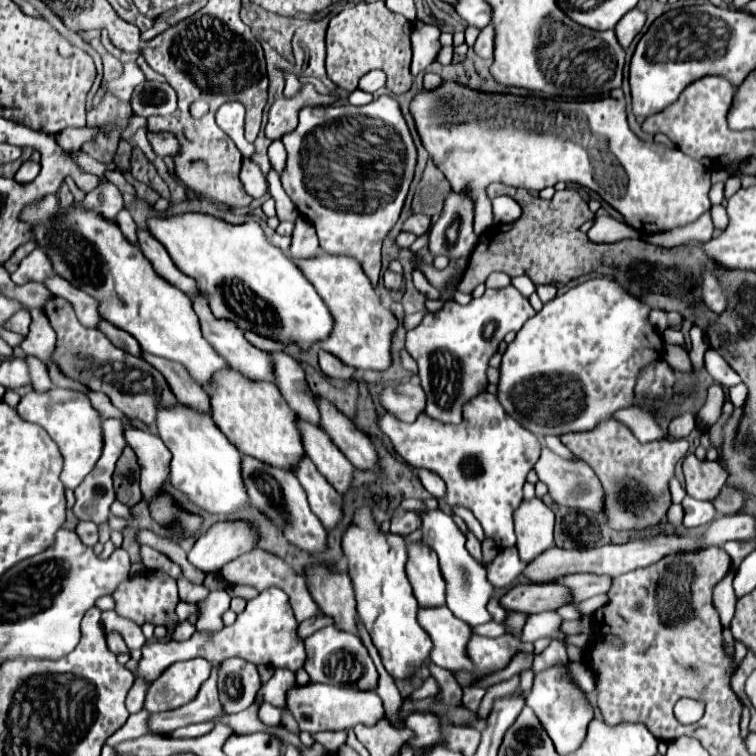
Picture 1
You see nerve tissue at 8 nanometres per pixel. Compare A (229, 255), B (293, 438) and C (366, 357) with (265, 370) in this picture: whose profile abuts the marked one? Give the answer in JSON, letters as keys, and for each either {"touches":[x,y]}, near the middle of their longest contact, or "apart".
{"A":{"touches":[220,317]},"B":{"touches":[249,377]},"C":"apart"}

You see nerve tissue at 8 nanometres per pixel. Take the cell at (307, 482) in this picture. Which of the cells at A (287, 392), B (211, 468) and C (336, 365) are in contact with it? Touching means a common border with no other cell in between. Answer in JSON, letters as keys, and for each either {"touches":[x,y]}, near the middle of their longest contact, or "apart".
{"A":"apart","B":"apart","C":"apart"}

